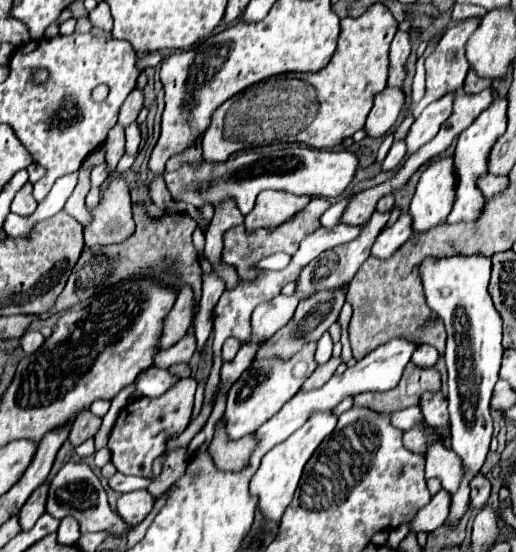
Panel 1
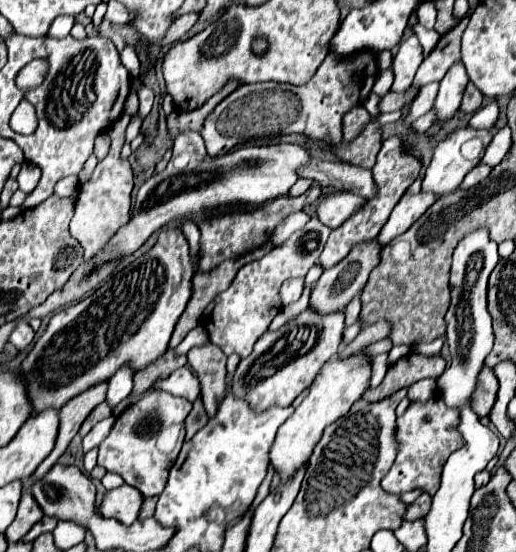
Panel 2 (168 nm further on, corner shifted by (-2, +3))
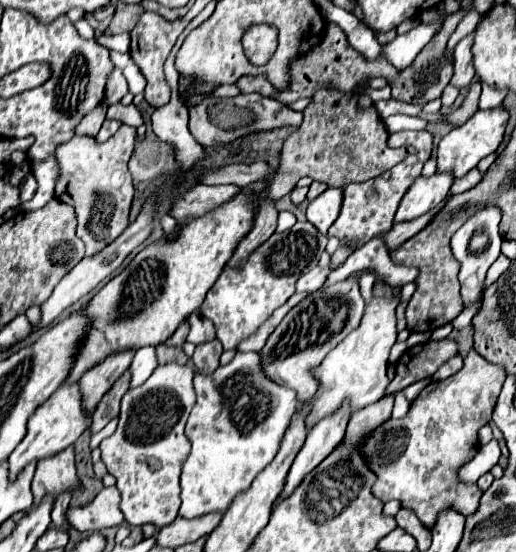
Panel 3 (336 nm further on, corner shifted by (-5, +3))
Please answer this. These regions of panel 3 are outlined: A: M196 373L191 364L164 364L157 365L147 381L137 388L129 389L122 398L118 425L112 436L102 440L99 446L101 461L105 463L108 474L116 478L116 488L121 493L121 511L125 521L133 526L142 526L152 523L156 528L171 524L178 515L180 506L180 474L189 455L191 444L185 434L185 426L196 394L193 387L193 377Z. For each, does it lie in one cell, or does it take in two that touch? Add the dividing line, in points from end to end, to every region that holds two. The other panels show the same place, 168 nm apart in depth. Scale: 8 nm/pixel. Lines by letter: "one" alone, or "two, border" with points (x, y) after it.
A: one

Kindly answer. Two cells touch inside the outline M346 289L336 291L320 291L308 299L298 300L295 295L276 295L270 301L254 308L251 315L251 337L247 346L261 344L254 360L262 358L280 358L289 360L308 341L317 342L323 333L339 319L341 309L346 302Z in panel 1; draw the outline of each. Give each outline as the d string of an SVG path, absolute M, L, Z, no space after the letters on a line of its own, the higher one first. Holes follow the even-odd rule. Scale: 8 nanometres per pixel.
M339 288L336 291L320 291L311 295L308 299L299 300L296 306L294 316L290 321L278 331L272 339L261 344L257 353L255 353L254 360L262 358L280 358L280 360L289 360L295 352L299 351L308 341L317 342L323 333L339 319L341 309L346 302L346 289Z
M279 294L270 301L257 305L251 315L251 337L247 346L263 344L272 339L294 316L298 303L295 295Z

